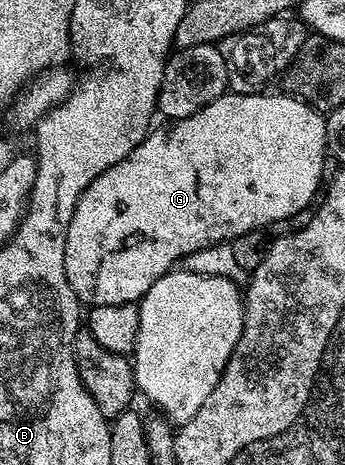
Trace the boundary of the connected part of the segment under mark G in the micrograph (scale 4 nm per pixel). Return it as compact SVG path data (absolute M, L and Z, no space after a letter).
M224 94L218 96L213 102L209 102L209 106L197 110L197 114L193 114L189 118L170 121L170 123L166 125L168 128L157 129L158 127L156 127L154 130L148 131L147 137L145 137L145 139L143 139L143 141L141 141L141 143L138 144L125 159L121 162L117 162L115 166L109 166L109 170L105 170L100 176L93 178L93 182L89 182L89 186L81 194L81 198L73 210L73 218L69 222L69 234L65 238L65 274L67 275L69 286L74 290L76 298L79 299L80 305L113 306L114 304L134 304L143 299L143 295L147 293L149 286L153 286L153 282L157 282L157 278L161 278L165 273L172 271L172 269L176 267L177 262L182 261L184 256L193 254L193 250L205 250L214 244L233 241L249 230L253 230L254 228L266 229L268 224L272 224L278 220L289 220L293 214L297 214L301 210L312 207L313 201L320 195L321 185L324 183L323 156L325 160L325 157L328 155L327 121L318 111L316 111L316 109L312 108L310 104L305 103L303 100L296 100L294 96L288 96L286 94L280 94L280 96L267 95L268 94L260 94L258 96L237 96L234 94Z

